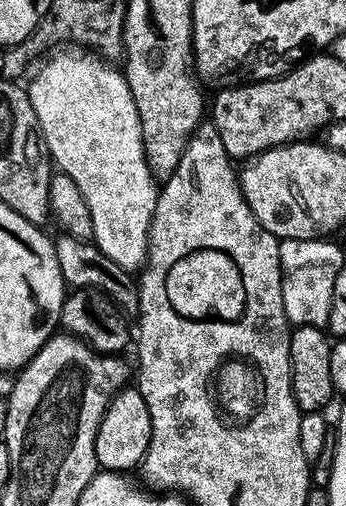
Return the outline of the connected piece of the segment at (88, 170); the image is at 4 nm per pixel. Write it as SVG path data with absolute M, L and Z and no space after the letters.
M61 50L53 55L50 55L48 59L40 65L42 68L39 69L37 73L35 73L36 71L32 73L32 76L34 75L33 81L27 84L29 101L35 110L39 135L43 141L44 147L47 149L48 155L51 157L52 163L56 165L60 171L66 172L71 178L71 182L75 182L75 186L79 186L79 194L83 194L83 202L87 202L87 210L91 210L91 226L93 227L92 243L96 244L99 250L103 250L103 254L107 254L107 258L111 258L111 262L115 262L119 267L124 268L125 271L130 274L136 273L138 269L146 263L149 255L149 227L151 226L151 218L155 214L155 202L157 201L159 184L149 168L149 163L145 157L143 130L139 122L139 110L135 110L135 98L127 86L124 71L117 69L116 72L116 70L113 69L116 67L100 55L94 54L89 50Z

